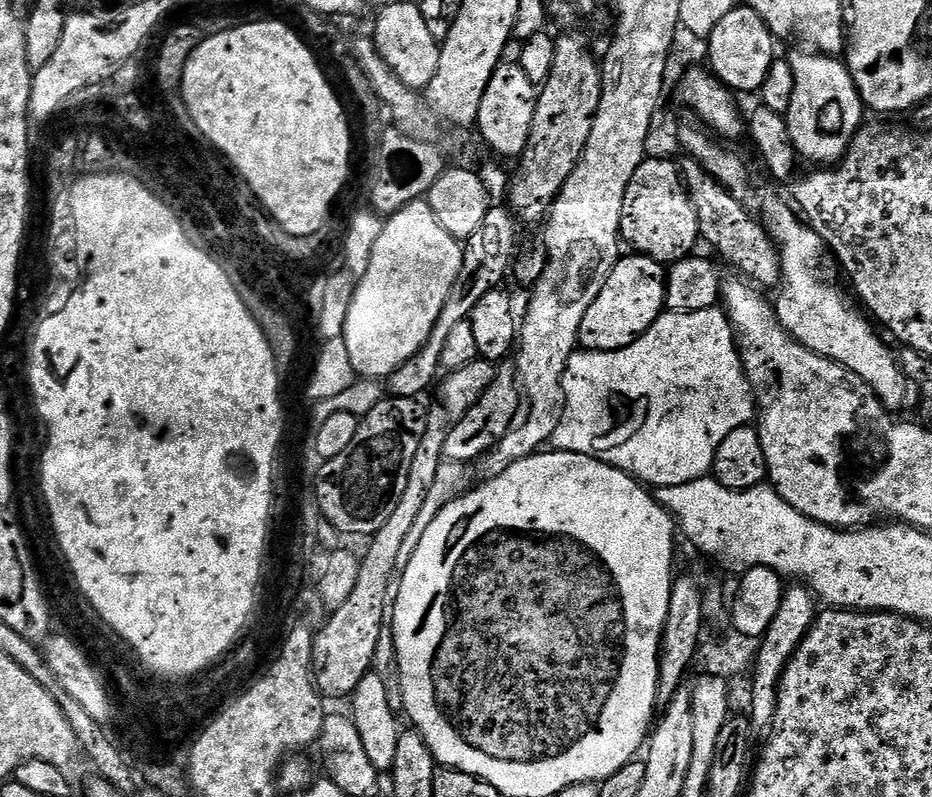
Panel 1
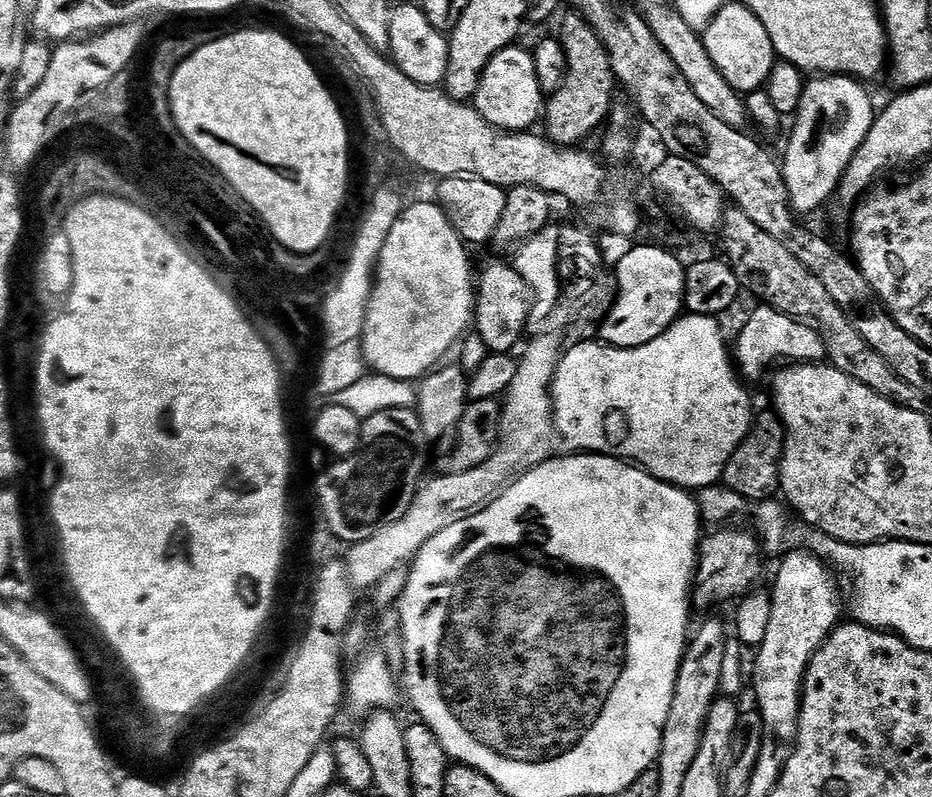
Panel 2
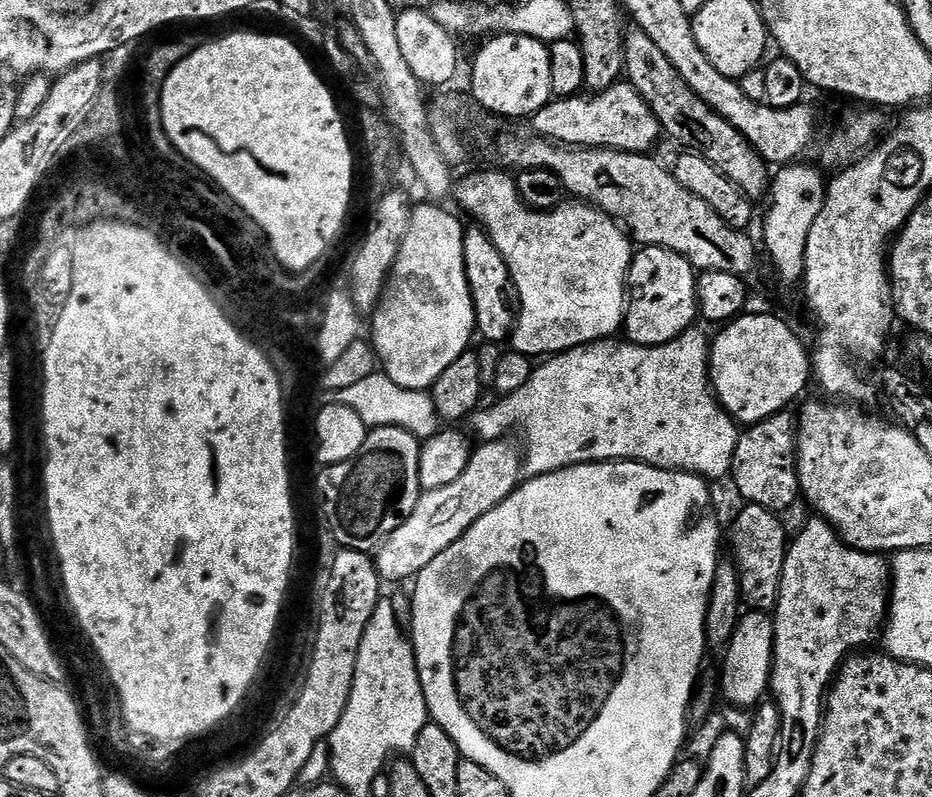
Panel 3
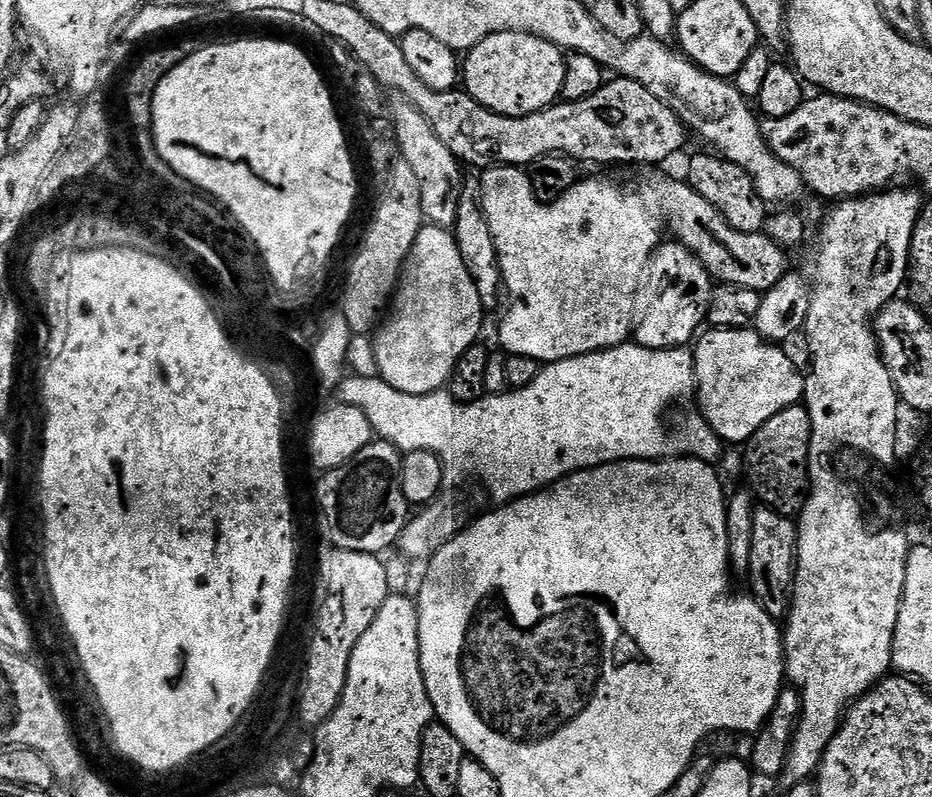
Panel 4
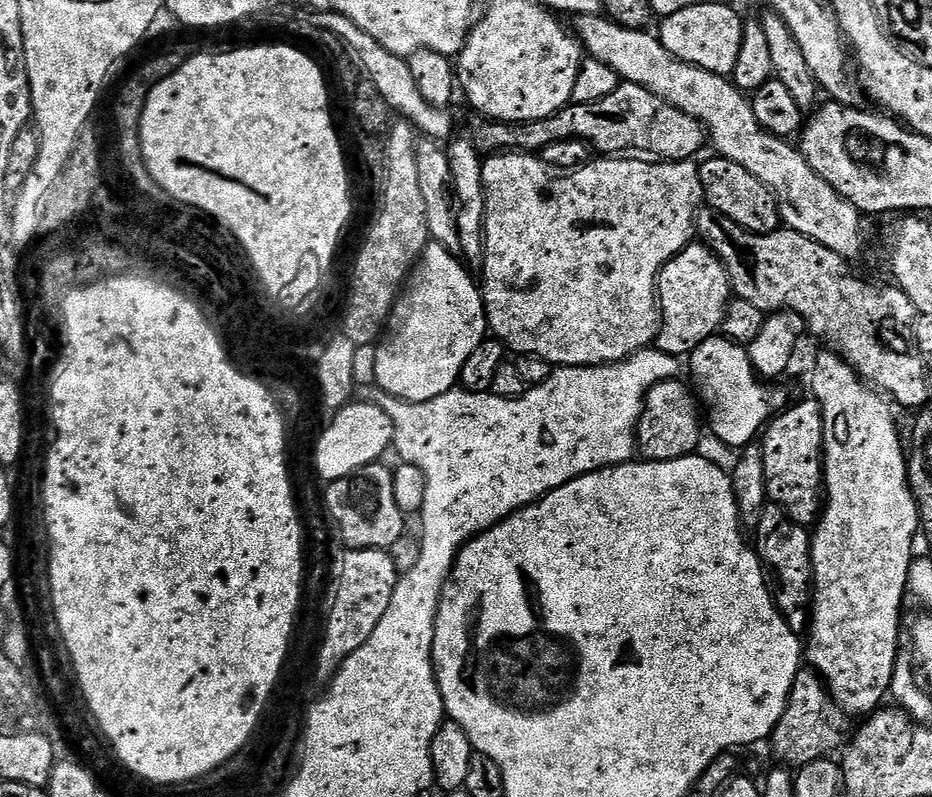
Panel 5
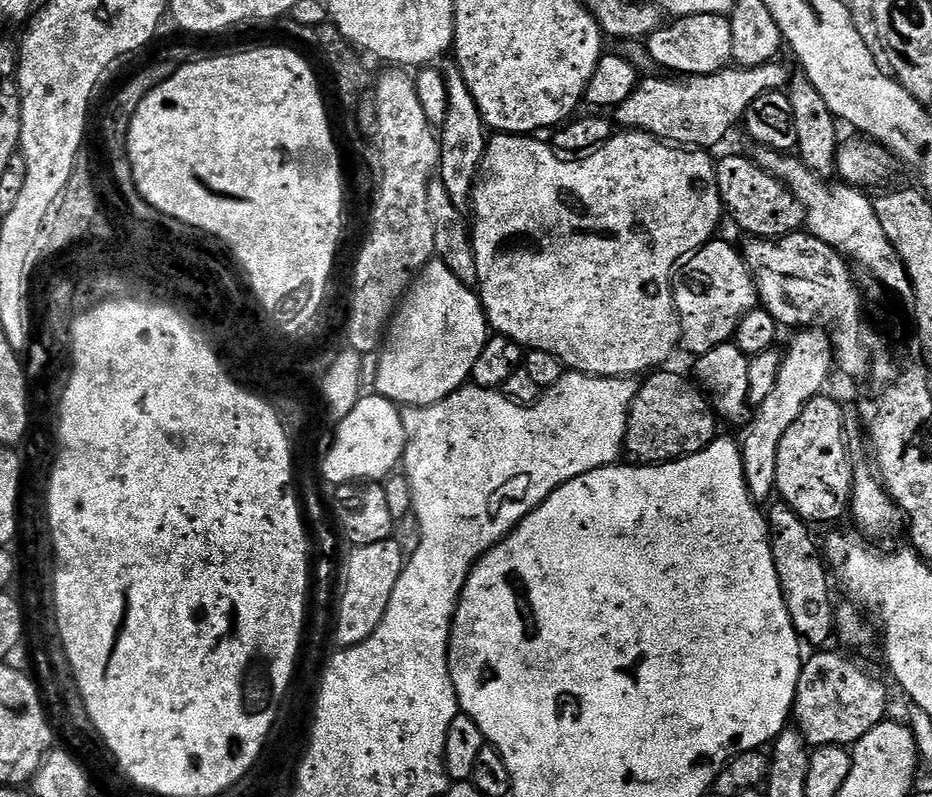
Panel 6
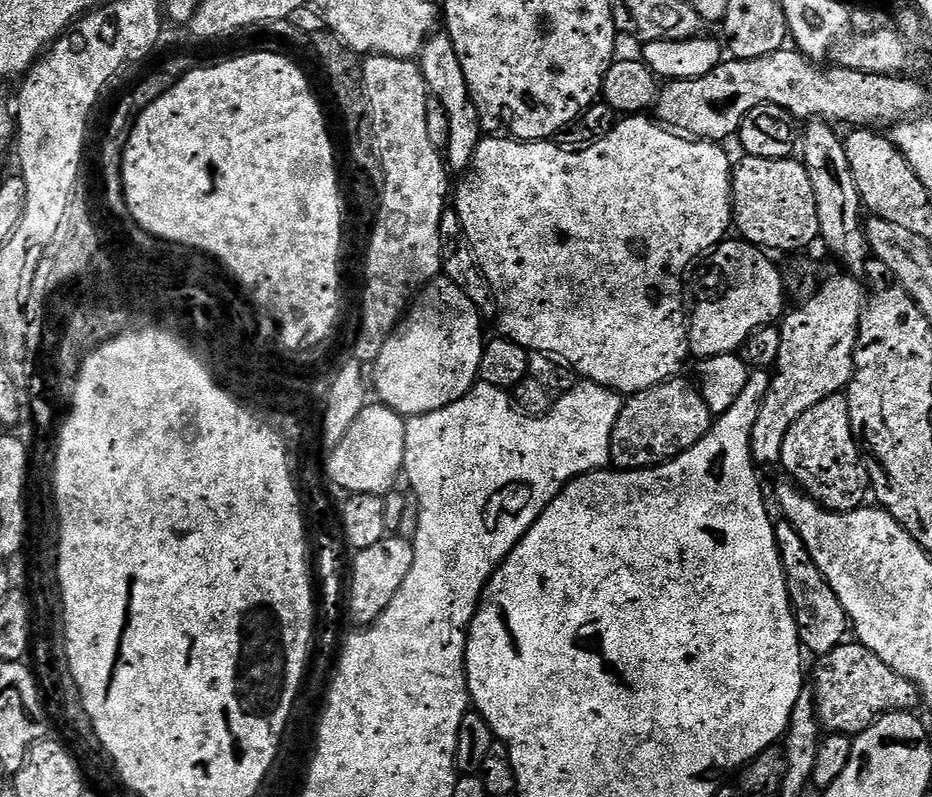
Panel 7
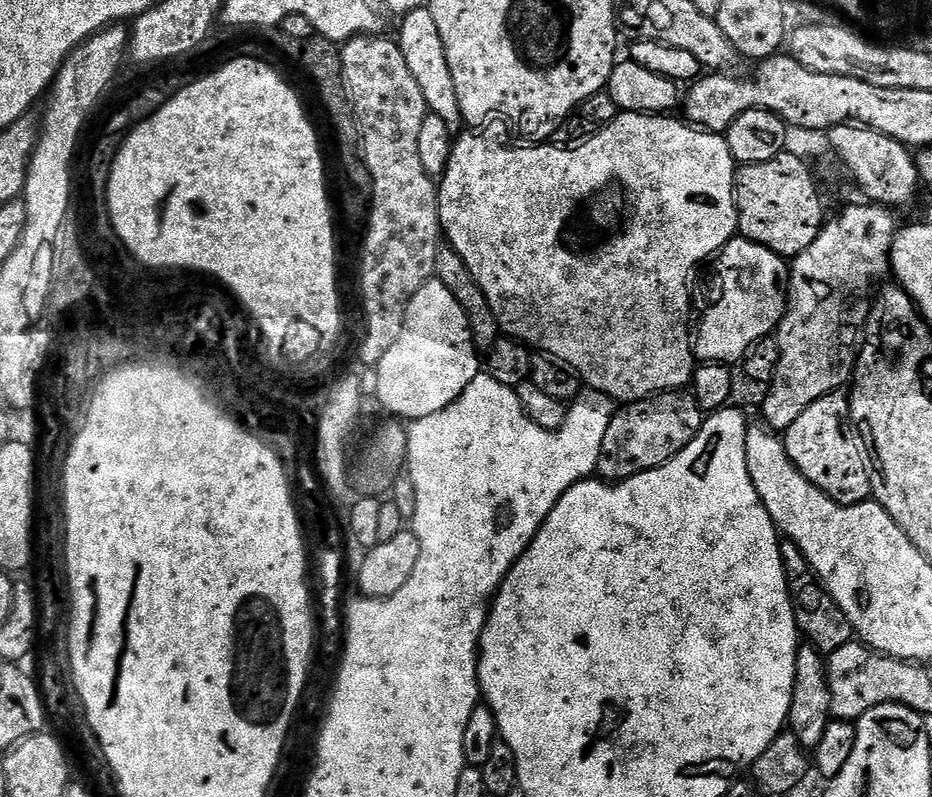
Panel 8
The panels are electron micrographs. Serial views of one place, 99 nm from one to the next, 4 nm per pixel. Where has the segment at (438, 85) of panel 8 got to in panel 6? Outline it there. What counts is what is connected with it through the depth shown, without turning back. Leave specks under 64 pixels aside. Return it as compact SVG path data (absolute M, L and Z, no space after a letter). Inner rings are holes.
M452 66L444 72L444 81L448 91L448 113L438 132L440 142L439 183L446 186L450 198L457 208L469 207L472 192L476 189L476 178L480 175L480 163L484 157L484 147L490 139L486 125L459 68Z

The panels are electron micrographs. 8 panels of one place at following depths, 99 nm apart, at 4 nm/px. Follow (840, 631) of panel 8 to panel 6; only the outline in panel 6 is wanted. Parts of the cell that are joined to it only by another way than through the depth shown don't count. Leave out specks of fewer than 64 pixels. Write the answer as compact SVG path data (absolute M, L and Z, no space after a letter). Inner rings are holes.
M780 506L770 516L772 557L778 570L778 582L782 586L790 622L805 645L824 646L828 639L833 639L836 614L834 603L832 604L832 592L828 589L828 572L824 569L826 560L822 555L821 545L820 548L816 545L812 532L813 529L787 507Z

